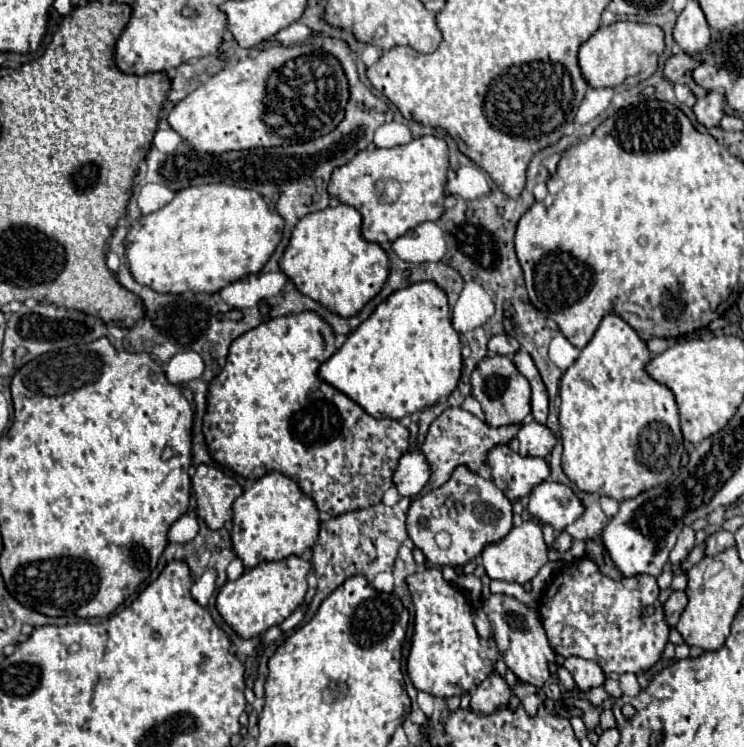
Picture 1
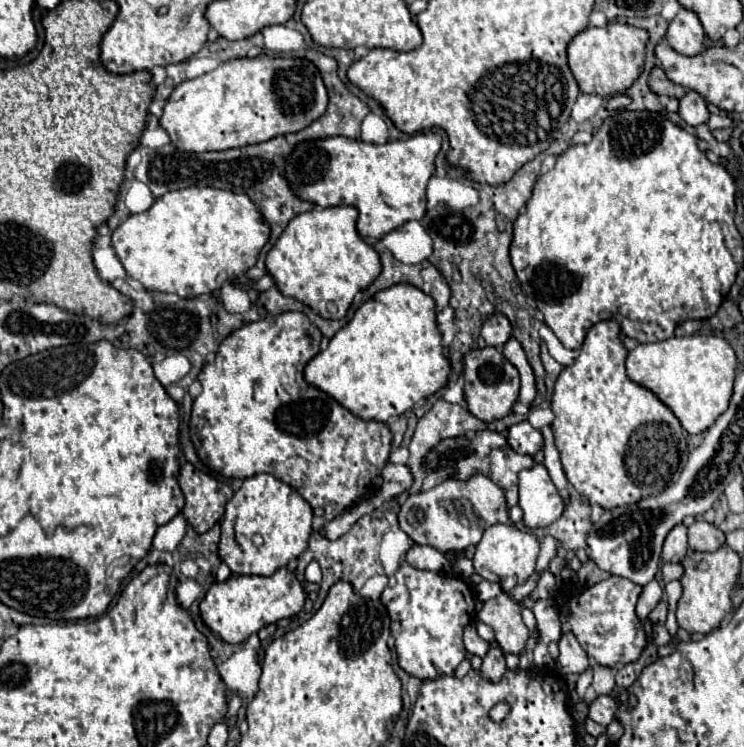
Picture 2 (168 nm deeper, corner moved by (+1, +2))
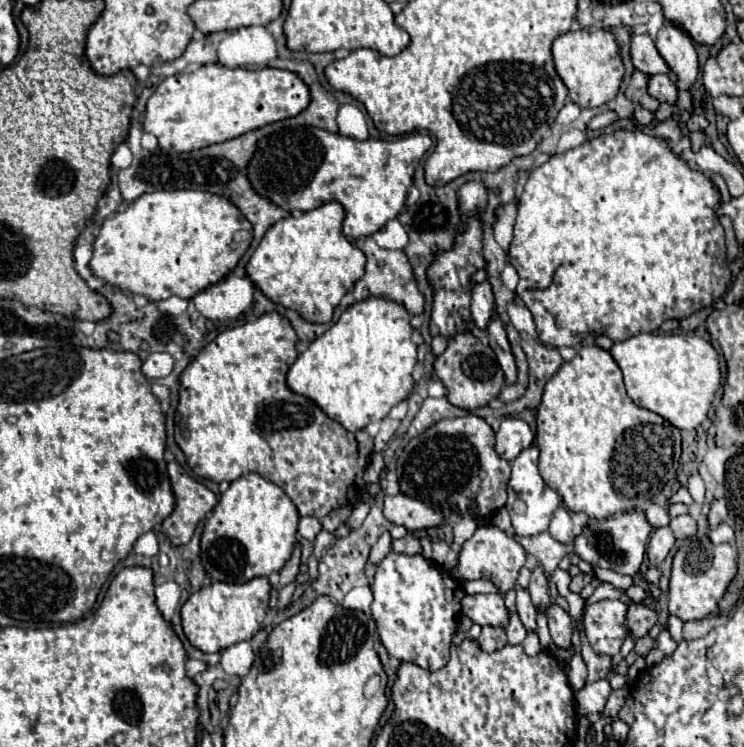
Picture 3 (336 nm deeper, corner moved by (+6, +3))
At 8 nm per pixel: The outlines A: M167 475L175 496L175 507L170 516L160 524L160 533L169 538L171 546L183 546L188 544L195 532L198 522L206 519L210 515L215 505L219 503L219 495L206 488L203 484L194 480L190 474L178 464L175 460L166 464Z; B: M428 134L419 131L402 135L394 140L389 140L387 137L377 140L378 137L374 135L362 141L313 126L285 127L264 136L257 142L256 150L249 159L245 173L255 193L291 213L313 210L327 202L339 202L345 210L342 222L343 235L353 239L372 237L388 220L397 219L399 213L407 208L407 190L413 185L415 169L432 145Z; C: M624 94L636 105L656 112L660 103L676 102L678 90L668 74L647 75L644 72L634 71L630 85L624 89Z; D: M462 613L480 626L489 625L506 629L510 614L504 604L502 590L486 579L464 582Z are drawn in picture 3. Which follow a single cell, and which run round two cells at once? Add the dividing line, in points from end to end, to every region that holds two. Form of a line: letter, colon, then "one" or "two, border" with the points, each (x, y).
A: one
B: one
C: two, border (650, 75), (647, 79), (646, 90), (660, 102)
D: two, border (465, 593), (495, 592), (503, 597)

